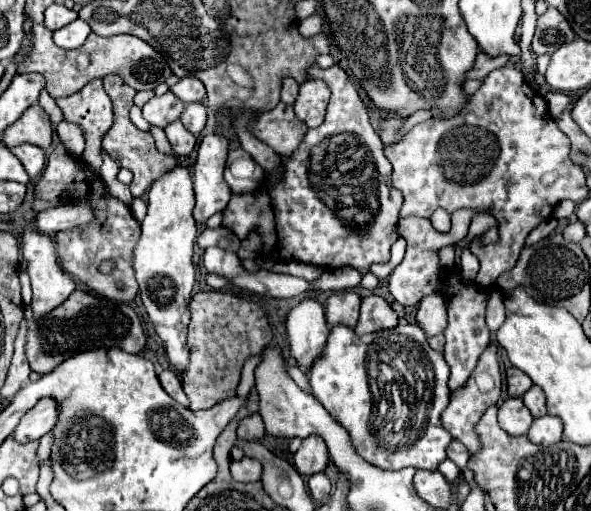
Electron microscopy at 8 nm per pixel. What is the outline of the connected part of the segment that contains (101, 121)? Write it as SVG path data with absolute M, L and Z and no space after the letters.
M102 79L90 81L90 83L88 83L86 87L82 87L78 93L72 93L72 95L68 95L68 97L58 97L56 103L58 103L58 107L62 109L66 121L80 125L80 129L82 129L82 133L84 133L84 139L86 139L86 149L84 149L84 153L82 153L82 159L90 165L90 169L92 169L94 173L100 173L100 165L102 165L100 141L102 141L102 135L112 127L112 121L114 121L112 101L110 101L108 93L106 93L104 87L102 87Z

